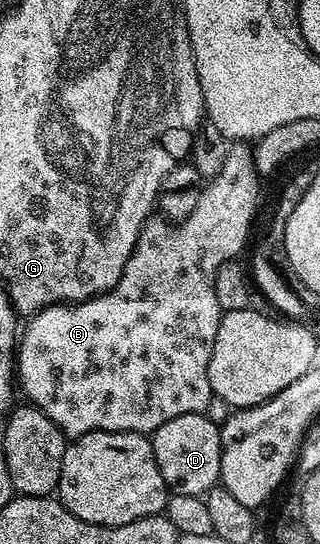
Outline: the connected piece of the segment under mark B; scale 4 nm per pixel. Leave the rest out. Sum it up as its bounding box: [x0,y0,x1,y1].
[18,145,261,437]

